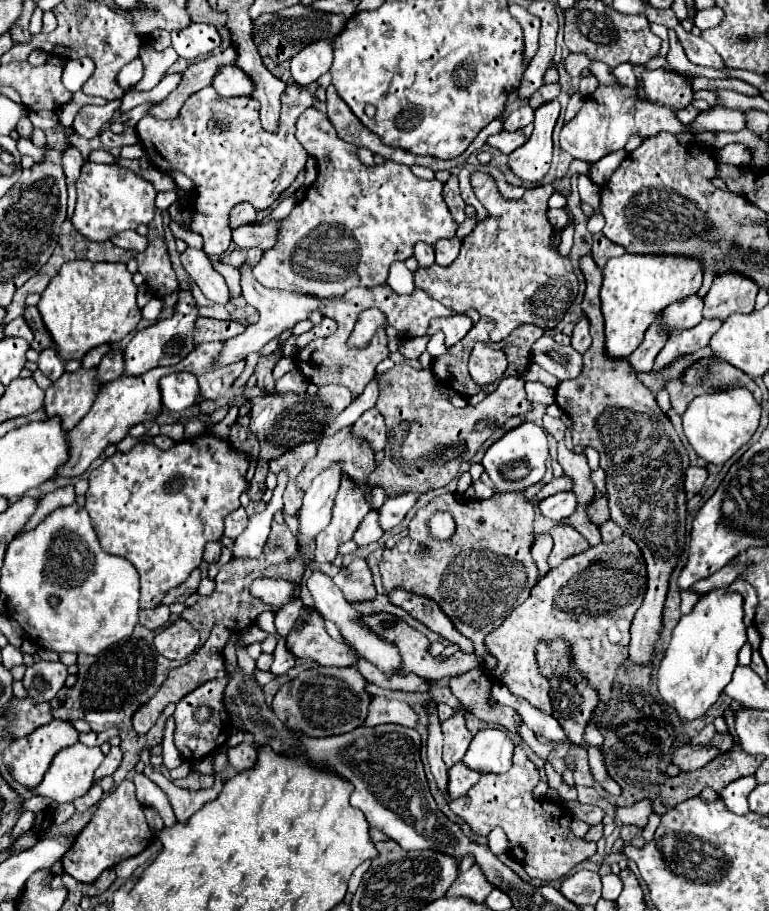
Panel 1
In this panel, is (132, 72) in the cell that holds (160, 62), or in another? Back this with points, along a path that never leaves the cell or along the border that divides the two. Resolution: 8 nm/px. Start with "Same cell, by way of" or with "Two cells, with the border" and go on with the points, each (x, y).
Two cells, with the border (133, 88), (144, 77), (145, 74), (145, 66), (143, 65), (143, 61), (141, 61), (141, 58), (139, 57)

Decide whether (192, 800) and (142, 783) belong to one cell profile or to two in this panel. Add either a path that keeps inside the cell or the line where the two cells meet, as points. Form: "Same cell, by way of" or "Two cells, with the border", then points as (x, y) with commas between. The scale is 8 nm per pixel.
Two cells, with the border (143, 773), (167, 793), (171, 807), (173, 807), (175, 812), (176, 822)

